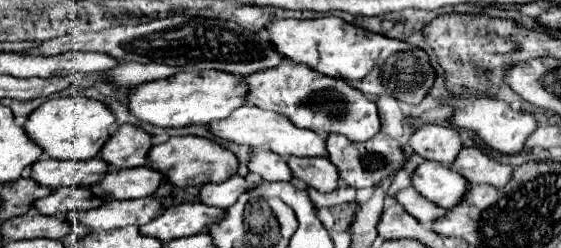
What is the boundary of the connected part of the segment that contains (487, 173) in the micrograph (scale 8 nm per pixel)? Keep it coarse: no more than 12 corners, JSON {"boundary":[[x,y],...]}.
{"boundary":[[463,148],[453,170],[471,184],[501,188],[515,168],[491,160],[479,148]]}

